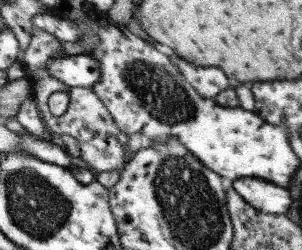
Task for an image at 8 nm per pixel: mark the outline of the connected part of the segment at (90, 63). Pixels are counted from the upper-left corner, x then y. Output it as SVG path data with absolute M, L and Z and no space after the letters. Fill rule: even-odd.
M84 54L64 55L48 60L46 74L62 81L69 87L88 87L100 79L98 63Z

